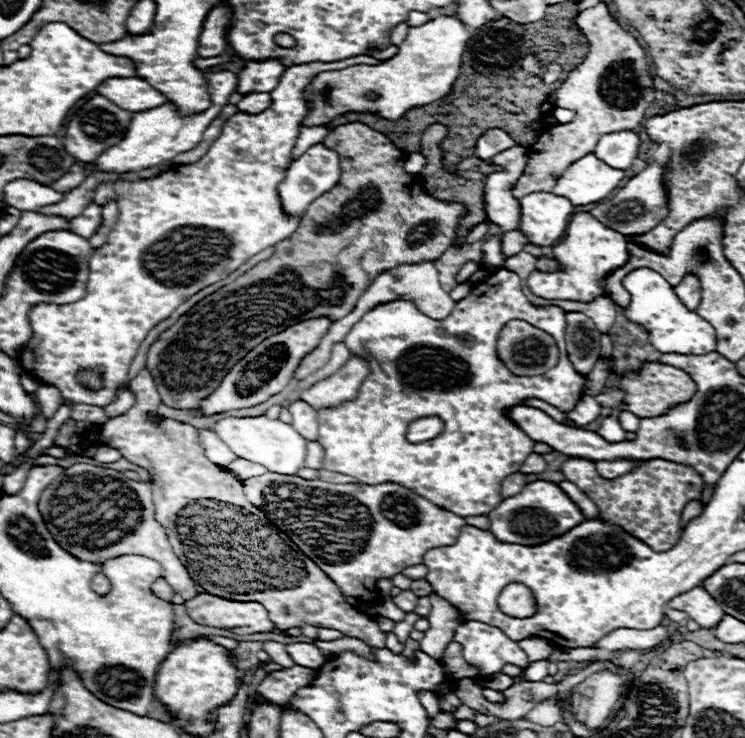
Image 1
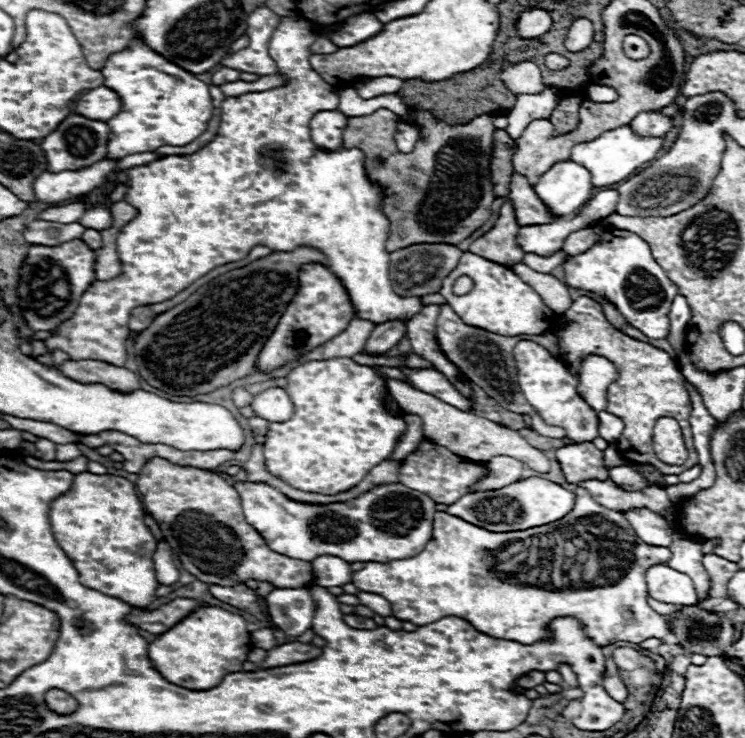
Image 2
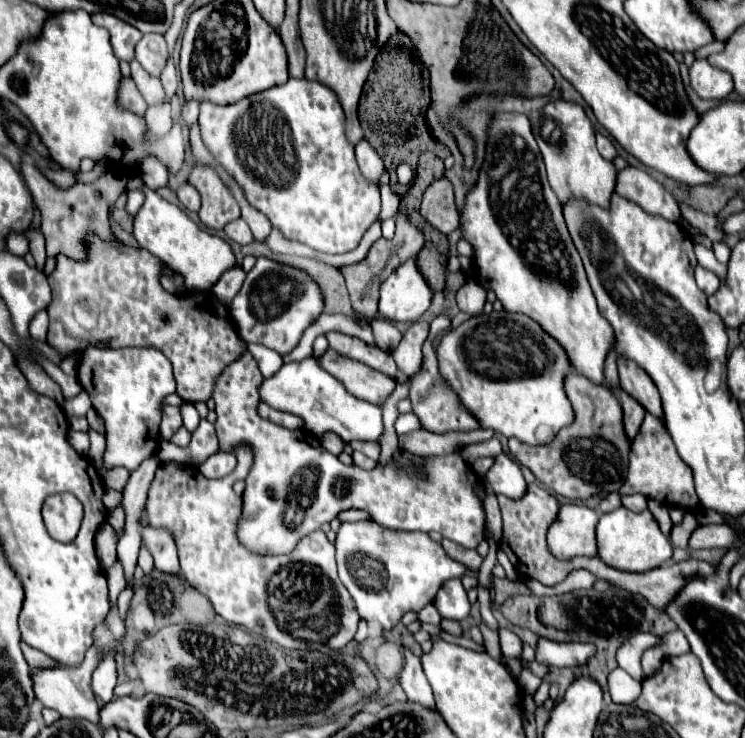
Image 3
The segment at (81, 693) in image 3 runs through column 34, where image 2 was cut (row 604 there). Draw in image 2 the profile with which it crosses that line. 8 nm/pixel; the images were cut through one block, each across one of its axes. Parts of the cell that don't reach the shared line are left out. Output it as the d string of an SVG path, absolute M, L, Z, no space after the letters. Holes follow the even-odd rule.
M666 564L652 566L646 572L646 582L648 582L650 598L658 602L666 602L674 606L692 606L700 602L692 580L686 574L672 570Z

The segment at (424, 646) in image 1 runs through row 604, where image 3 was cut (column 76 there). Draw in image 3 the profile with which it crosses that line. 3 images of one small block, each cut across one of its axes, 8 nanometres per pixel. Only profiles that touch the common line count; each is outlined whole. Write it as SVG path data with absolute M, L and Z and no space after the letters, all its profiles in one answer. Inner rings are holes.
M70 430L68 440L70 440L72 448L74 448L74 450L76 450L80 456L88 456L90 440L88 440L88 434L86 434L86 432L74 432L74 430Z

